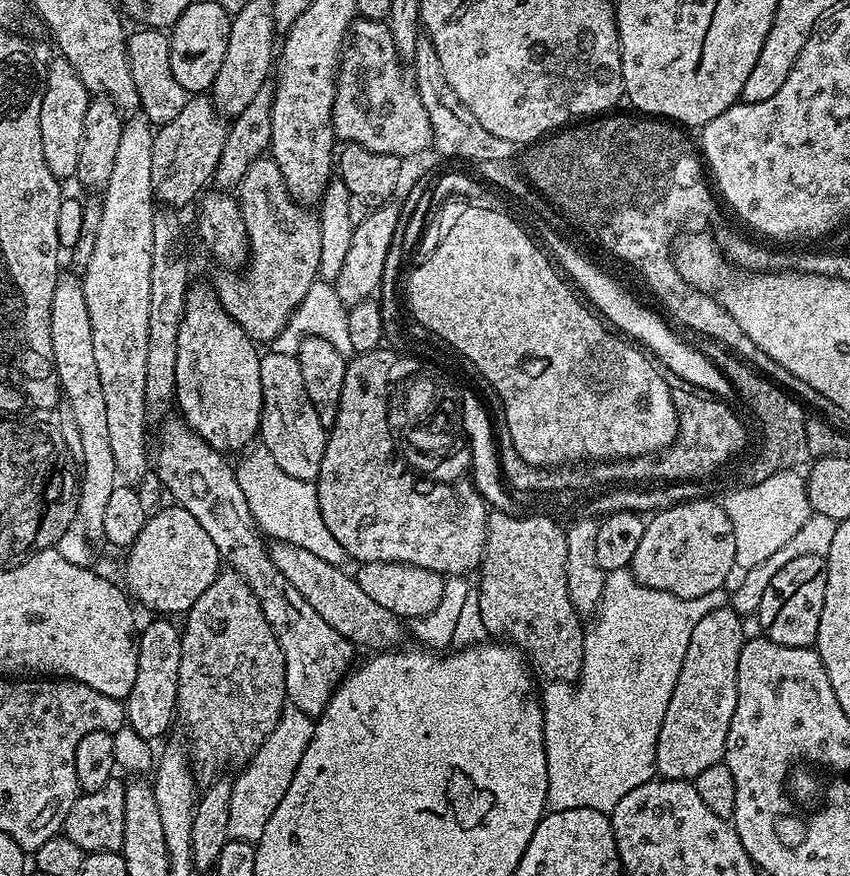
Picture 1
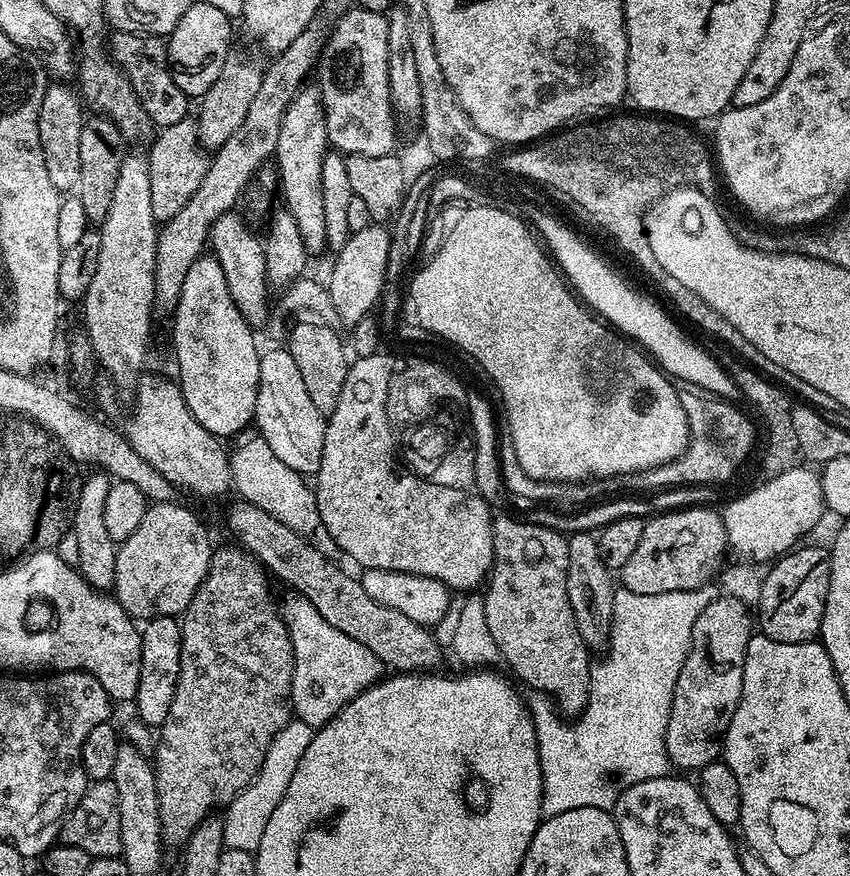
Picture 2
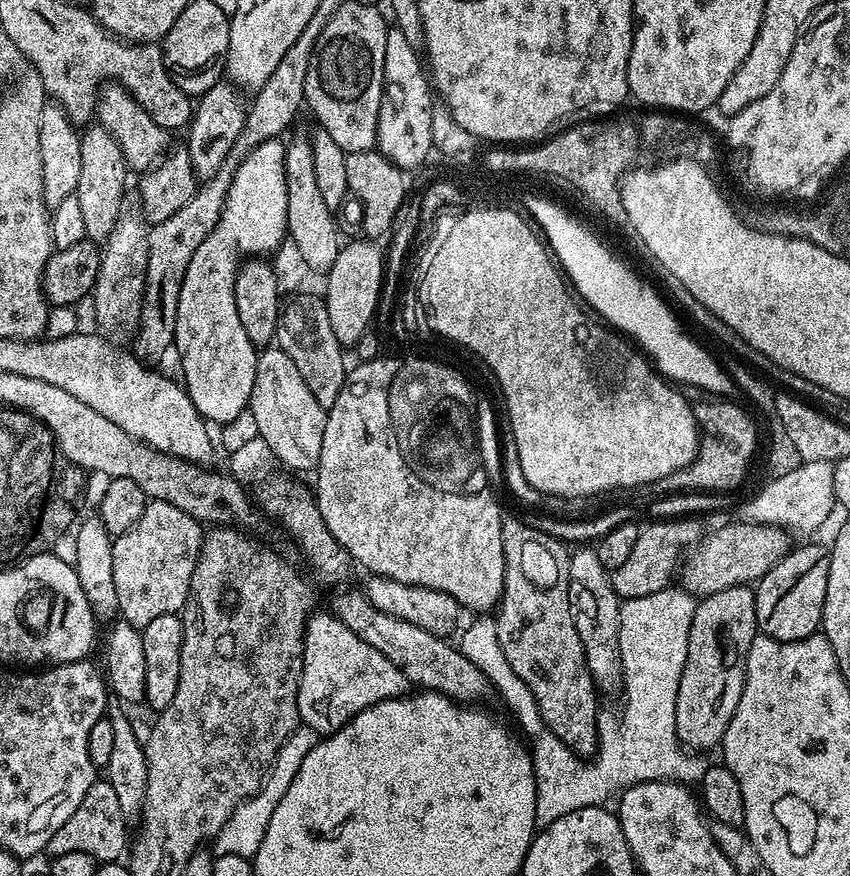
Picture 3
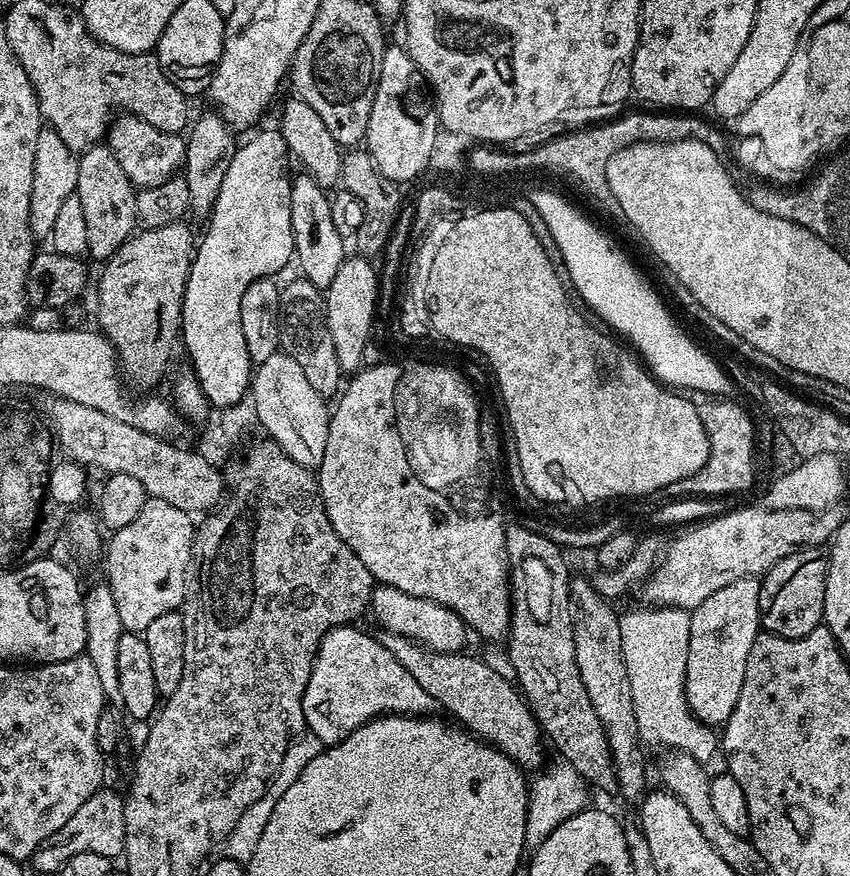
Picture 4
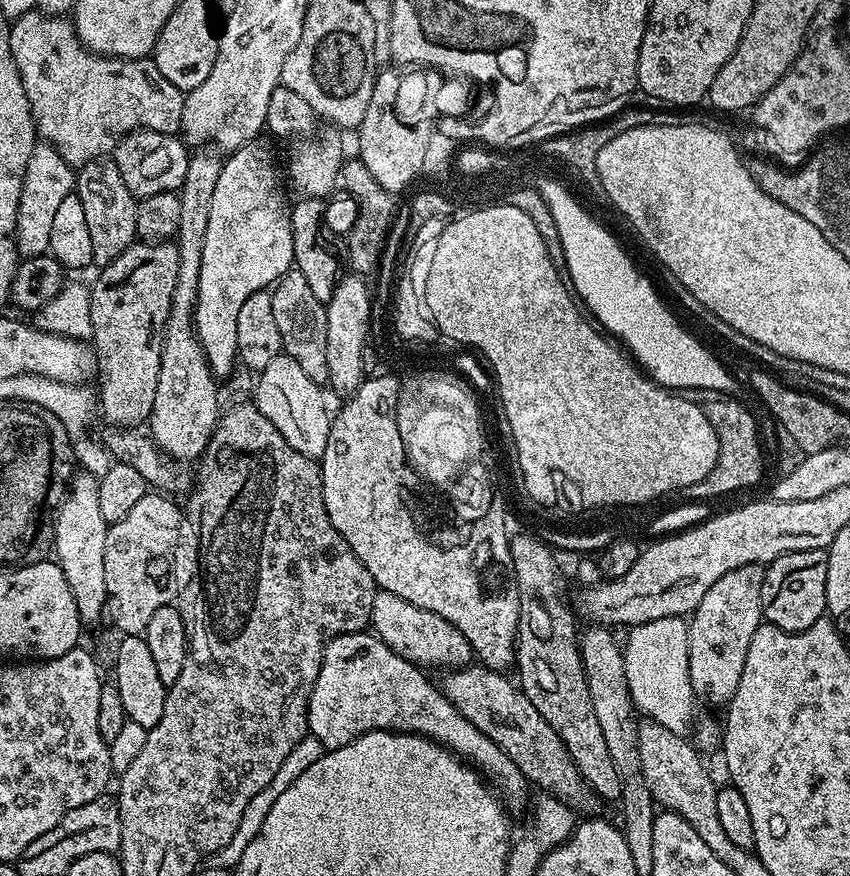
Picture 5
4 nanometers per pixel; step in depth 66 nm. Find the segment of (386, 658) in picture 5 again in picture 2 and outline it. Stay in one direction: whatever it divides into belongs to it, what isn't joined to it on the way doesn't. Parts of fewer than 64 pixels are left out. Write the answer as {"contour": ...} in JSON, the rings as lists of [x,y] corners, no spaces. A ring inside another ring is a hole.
{"contour":[[[289,591],[284,604],[279,605],[280,617],[288,626],[290,642],[294,650],[294,678],[292,679],[292,711],[295,719],[306,722],[313,730],[321,728],[326,722],[333,720],[340,711],[360,692],[365,692],[372,684],[380,683],[385,675],[386,666],[374,654],[374,650],[366,650],[362,642],[354,642],[354,638],[342,634],[338,626],[330,626],[310,601],[299,592]]]}

